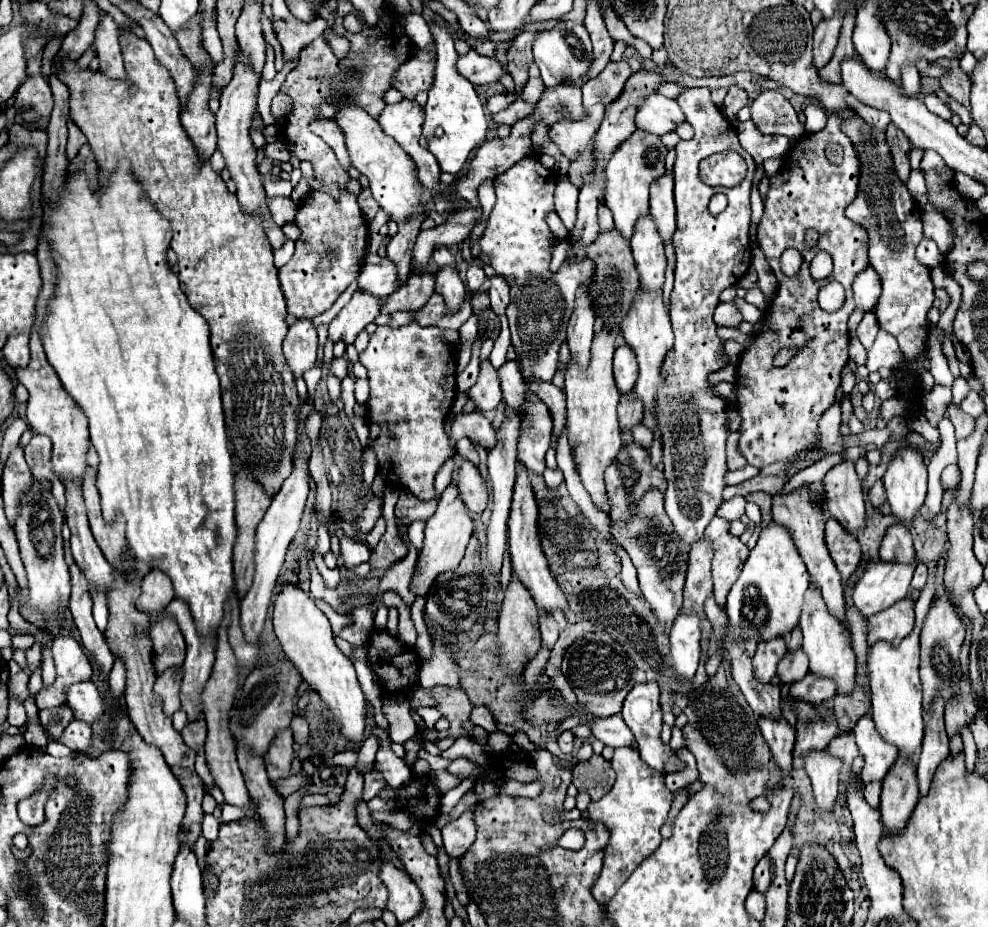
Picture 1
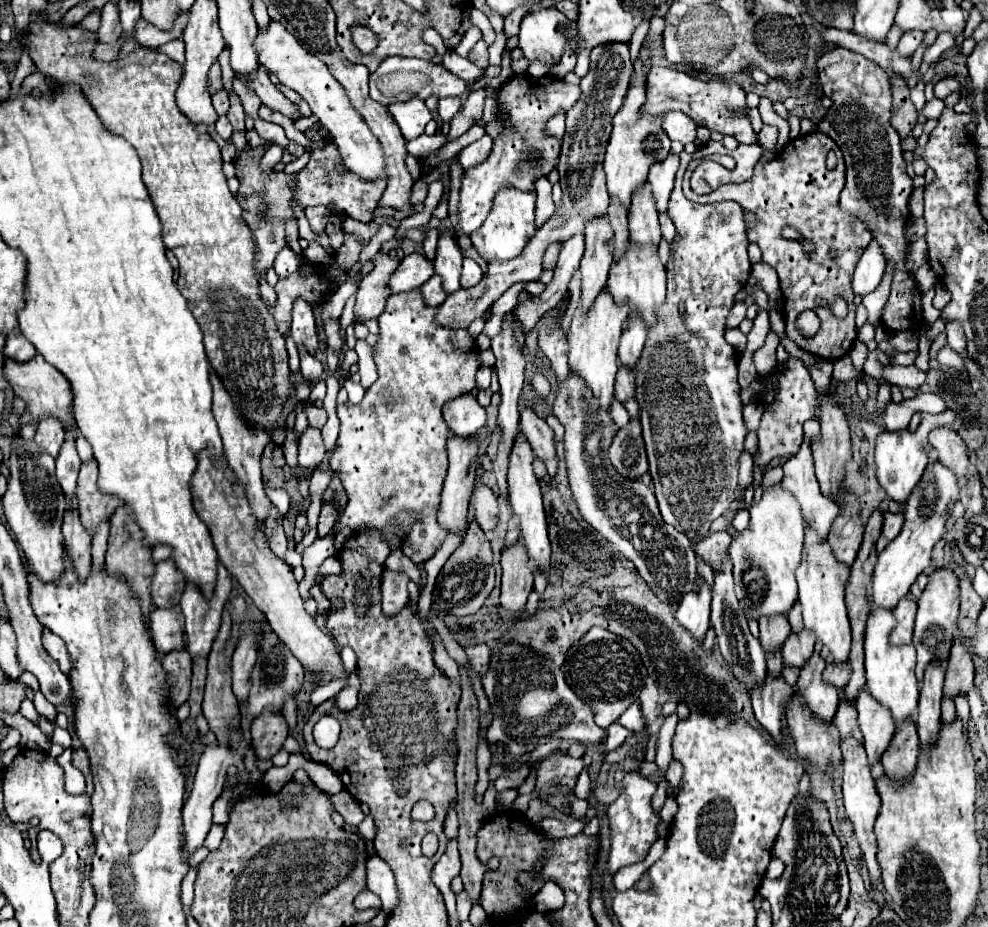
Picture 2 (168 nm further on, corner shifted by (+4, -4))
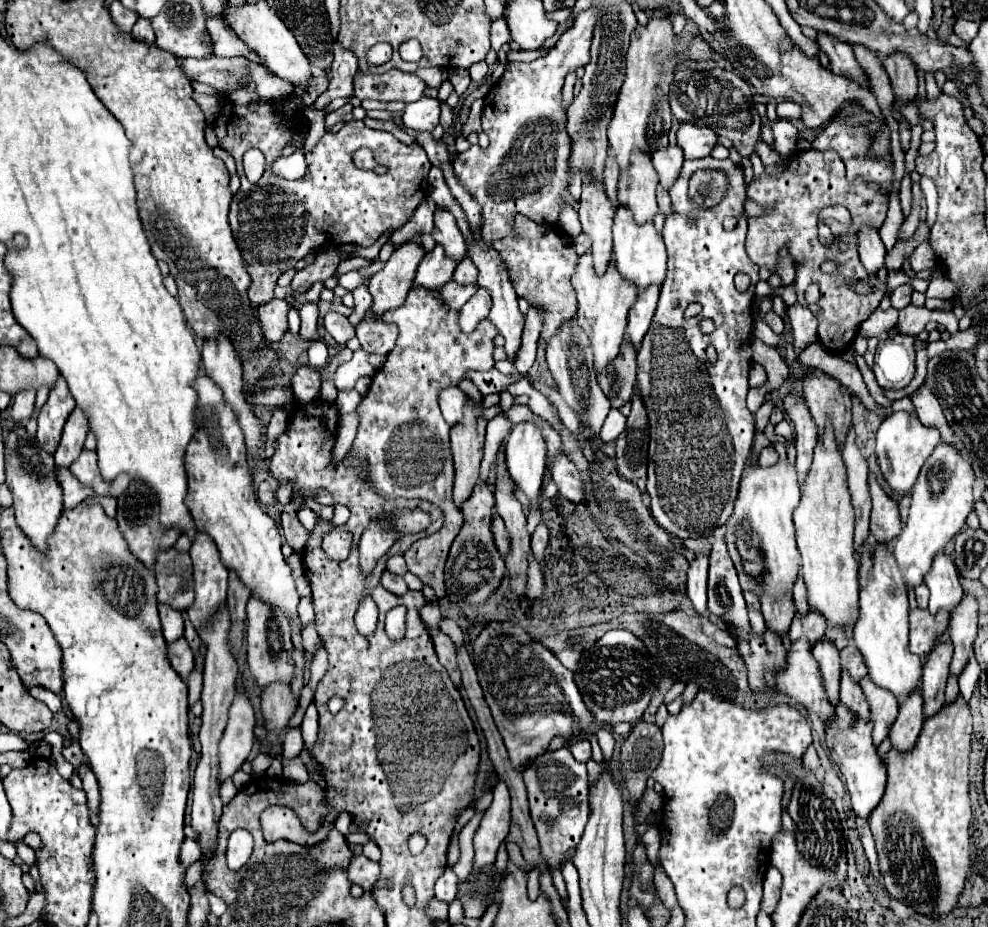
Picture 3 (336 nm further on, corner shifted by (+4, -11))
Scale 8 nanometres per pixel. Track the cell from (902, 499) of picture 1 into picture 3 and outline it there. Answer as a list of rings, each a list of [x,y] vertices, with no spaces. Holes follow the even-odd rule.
[[[898,411],[898,413],[888,415],[882,421],[882,425],[878,429],[878,437],[876,437],[878,465],[880,465],[888,485],[902,495],[908,493],[918,479],[918,473],[920,473],[920,467],[924,465],[924,459],[928,459],[928,455],[932,453],[932,447],[936,447],[938,441],[940,441],[938,429],[922,425],[916,413]]]

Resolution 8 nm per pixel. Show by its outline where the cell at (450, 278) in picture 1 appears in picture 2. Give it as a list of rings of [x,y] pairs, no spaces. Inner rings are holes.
[[[452,234],[440,236],[438,252],[434,258],[434,272],[442,276],[444,292],[456,292],[460,288],[460,272],[462,272],[462,254]]]

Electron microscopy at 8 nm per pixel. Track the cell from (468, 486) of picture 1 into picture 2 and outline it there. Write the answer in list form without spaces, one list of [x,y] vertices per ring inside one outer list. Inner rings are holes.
[[[484,484],[476,486],[472,490],[470,504],[474,506],[474,520],[478,522],[478,526],[484,532],[490,532],[498,522],[498,504],[496,504],[496,496],[492,494],[492,490]]]

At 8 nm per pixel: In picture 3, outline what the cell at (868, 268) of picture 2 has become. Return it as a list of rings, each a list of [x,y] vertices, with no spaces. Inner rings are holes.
[[[862,225],[856,237],[858,237],[858,255],[862,265],[868,269],[868,273],[876,273],[880,267],[884,267],[884,255],[886,255],[878,229]]]

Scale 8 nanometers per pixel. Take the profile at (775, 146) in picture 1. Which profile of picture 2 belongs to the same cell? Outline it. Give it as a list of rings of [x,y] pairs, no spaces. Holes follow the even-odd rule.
[[[650,68],[646,74],[646,102],[642,114],[660,114],[666,110],[682,110],[696,124],[734,136],[740,144],[758,144],[758,134],[752,130],[746,116],[746,92],[738,84],[724,84],[718,80],[702,82],[674,68]]]

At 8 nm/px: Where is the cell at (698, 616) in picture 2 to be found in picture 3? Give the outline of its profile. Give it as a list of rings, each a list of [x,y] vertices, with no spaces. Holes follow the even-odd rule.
[[[696,553],[696,559],[690,561],[690,567],[688,567],[688,597],[690,597],[694,609],[700,617],[708,615],[708,609],[706,609],[706,583],[708,583],[708,553]]]

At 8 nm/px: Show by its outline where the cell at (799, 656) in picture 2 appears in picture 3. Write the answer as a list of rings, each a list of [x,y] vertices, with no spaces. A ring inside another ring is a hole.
[[[808,607],[806,615],[800,615],[800,613],[794,615],[794,621],[790,625],[790,639],[792,641],[806,637],[814,645],[816,641],[820,641],[824,637],[824,633],[826,633],[826,619],[818,611],[814,611],[812,607]]]

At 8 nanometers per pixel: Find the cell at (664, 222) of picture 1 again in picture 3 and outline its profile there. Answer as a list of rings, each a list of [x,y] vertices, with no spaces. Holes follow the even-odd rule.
[[[678,145],[662,147],[662,149],[652,153],[652,161],[654,161],[654,167],[658,171],[660,185],[668,191],[672,187],[672,183],[676,181],[676,175],[680,173],[680,167],[682,167],[682,161],[684,161],[682,149]]]

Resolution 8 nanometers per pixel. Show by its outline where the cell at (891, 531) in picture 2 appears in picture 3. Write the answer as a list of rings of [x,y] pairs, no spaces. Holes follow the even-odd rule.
[[[870,473],[868,483],[870,483],[870,493],[872,493],[870,533],[882,543],[890,543],[902,529],[898,503],[886,495],[886,491],[878,485],[874,473]]]

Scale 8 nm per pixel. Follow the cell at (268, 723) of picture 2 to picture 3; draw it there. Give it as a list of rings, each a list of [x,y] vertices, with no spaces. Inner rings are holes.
[[[272,683],[262,691],[262,715],[268,731],[282,733],[290,717],[296,713],[300,699],[292,693],[288,683]]]

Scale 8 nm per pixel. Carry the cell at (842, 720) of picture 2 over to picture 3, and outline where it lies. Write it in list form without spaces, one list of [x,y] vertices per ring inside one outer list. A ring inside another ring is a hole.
[[[844,669],[842,671],[842,687],[840,687],[840,701],[850,707],[858,719],[868,719],[870,717],[870,707],[868,707],[868,701],[862,693],[862,687],[858,681],[854,681],[850,677],[850,673]]]

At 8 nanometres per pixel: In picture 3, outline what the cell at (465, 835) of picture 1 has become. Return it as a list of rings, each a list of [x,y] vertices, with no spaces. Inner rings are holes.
[[[446,867],[446,871],[440,875],[440,879],[436,881],[436,899],[444,901],[444,903],[452,903],[456,897],[456,885],[458,885],[458,877]]]

